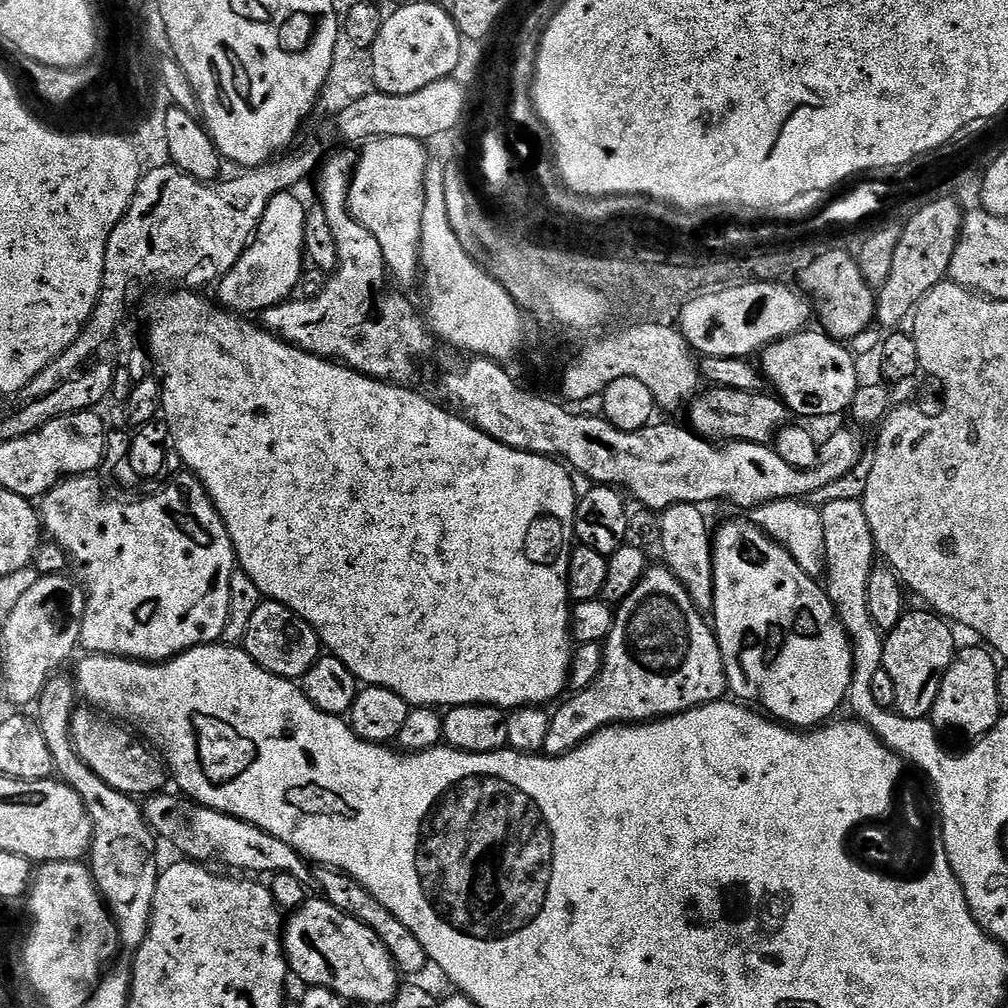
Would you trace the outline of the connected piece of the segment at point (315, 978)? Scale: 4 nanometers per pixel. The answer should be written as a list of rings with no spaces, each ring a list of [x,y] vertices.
[[[325,898],[305,899],[304,904],[287,917],[282,928],[282,943],[284,954],[288,961],[291,975],[300,980],[305,980],[305,985],[314,988],[325,988],[330,990],[339,999],[345,1002],[357,1000],[360,1004],[384,1004],[391,1005],[398,989],[402,984],[402,976],[397,971],[391,954],[387,952],[386,946],[379,940],[378,934],[370,926],[362,921],[355,920],[342,910],[338,910]]]

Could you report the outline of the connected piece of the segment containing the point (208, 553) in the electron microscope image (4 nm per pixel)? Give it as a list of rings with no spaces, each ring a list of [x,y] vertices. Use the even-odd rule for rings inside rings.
[[[95,475],[70,476],[55,484],[39,501],[38,511],[43,531],[53,541],[64,548],[70,557],[71,563],[76,564],[75,579],[82,585],[86,596],[86,610],[82,618],[80,631],[80,644],[83,651],[88,654],[101,656],[122,656],[126,660],[142,660],[145,662],[167,662],[192,648],[199,648],[201,644],[215,644],[223,637],[226,618],[230,610],[230,578],[237,571],[236,551],[230,542],[230,534],[216,513],[216,507],[200,484],[197,476],[185,475],[181,484],[172,484],[169,488],[161,490],[157,496],[148,496],[145,500],[132,500],[123,504],[120,500],[107,500]]]

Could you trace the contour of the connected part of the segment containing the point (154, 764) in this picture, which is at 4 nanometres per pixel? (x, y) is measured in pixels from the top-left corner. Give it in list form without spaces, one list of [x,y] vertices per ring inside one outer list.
[[[77,707],[72,719],[72,741],[82,762],[86,762],[106,786],[114,786],[114,790],[122,794],[147,798],[163,793],[164,783],[169,783],[170,773],[165,761],[143,739],[137,738],[127,727],[105,718],[99,711]]]

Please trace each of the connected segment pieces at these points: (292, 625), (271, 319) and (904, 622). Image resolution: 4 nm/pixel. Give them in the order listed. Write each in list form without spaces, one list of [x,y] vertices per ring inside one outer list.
[[[267,598],[261,599],[258,610],[254,610],[250,626],[246,626],[242,647],[250,654],[250,658],[254,658],[254,662],[258,662],[258,666],[293,682],[305,676],[310,666],[314,666],[314,662],[322,655],[320,633],[286,606]]]
[[[336,150],[331,153],[318,169],[318,177],[320,181],[317,182],[316,188],[320,191],[318,196],[318,203],[325,208],[326,218],[329,220],[330,228],[334,234],[334,242],[337,243],[337,268],[335,272],[331,273],[327,277],[328,285],[321,290],[317,296],[312,296],[309,300],[296,300],[297,298],[289,298],[284,303],[268,308],[262,313],[263,327],[267,328],[269,332],[272,332],[275,336],[280,337],[287,344],[294,344],[296,347],[306,350],[310,354],[315,356],[323,356],[325,360],[331,360],[333,362],[339,362],[349,368],[354,369],[355,372],[360,372],[363,376],[373,376],[375,380],[386,380],[394,384],[401,386],[409,383],[408,379],[416,372],[416,360],[420,360],[428,351],[432,348],[432,340],[434,341],[433,333],[430,331],[429,325],[426,323],[425,317],[416,313],[416,308],[403,296],[400,292],[395,292],[394,289],[388,285],[390,281],[390,271],[384,262],[383,250],[378,244],[378,239],[374,234],[366,228],[366,226],[360,225],[356,220],[353,220],[351,213],[348,210],[348,191],[351,189],[352,175],[354,169],[354,156],[353,153],[340,152]]]
[[[931,610],[924,612],[905,611],[904,616],[894,626],[894,630],[884,636],[884,667],[882,669],[894,682],[895,712],[902,718],[927,720],[938,698],[942,678],[950,670],[952,660],[958,651],[953,625]]]

